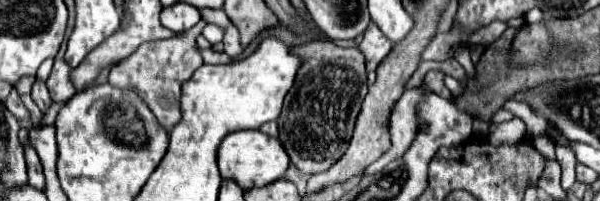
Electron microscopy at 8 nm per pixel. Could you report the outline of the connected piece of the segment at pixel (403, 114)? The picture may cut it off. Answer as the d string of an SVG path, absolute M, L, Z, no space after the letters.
M418 88L406 90L402 94L402 98L398 100L398 104L396 104L396 108L392 110L392 116L390 116L392 148L380 160L376 160L374 164L368 166L366 176L380 172L388 162L402 158L402 154L410 148L410 144L412 144L412 140L414 140L414 136L418 132L416 106L422 100L422 96L424 96L424 90L418 90Z

